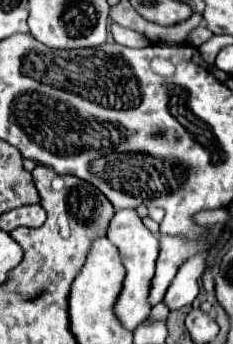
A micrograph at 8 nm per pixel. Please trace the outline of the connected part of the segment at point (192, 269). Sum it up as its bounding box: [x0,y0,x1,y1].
[165,252,207,312]

